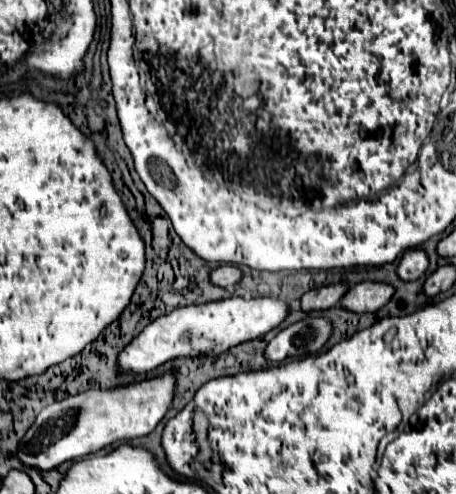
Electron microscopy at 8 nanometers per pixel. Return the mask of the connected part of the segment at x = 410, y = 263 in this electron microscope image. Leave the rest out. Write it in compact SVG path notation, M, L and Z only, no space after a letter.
M407 250L399 262L397 276L405 282L411 282L411 280L417 280L419 276L423 276L427 266L429 266L429 260L423 250Z

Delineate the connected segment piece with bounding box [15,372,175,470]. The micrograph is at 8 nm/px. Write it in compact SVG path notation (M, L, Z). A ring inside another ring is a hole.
M169 372L139 384L119 386L113 390L87 390L77 396L67 396L39 412L31 428L21 438L15 456L23 462L23 466L53 470L67 460L79 460L109 444L145 436L153 432L167 414L173 400L173 390L175 376Z

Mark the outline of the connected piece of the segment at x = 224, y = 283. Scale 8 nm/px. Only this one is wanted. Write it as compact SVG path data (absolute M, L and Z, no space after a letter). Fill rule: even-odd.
M223 264L223 266L217 266L217 268L211 270L209 280L211 280L211 284L215 284L215 286L229 288L229 286L235 286L235 284L241 280L241 272L239 272L237 266Z

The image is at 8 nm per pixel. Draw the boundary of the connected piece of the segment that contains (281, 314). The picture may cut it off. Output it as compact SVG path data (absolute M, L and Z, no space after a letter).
M225 298L207 304L175 308L171 314L153 320L117 358L119 374L147 374L175 358L219 356L229 348L259 338L277 328L289 312L289 304L279 298Z

